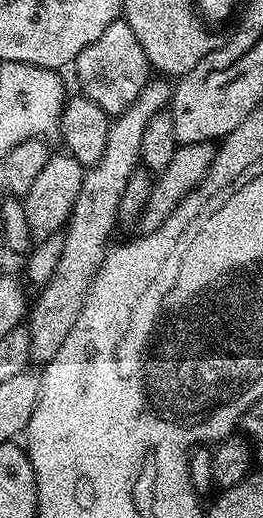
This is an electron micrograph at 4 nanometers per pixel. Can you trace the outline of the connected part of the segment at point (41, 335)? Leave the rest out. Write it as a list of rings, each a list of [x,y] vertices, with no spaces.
[[[169,80],[147,81],[140,95],[136,95],[132,107],[111,120],[108,143],[104,147],[104,155],[100,155],[100,163],[85,170],[80,195],[76,195],[70,220],[64,228],[64,251],[60,255],[60,263],[56,263],[52,279],[48,279],[48,283],[37,290],[38,298],[35,301],[33,298],[28,309],[28,328],[32,339],[30,360],[35,366],[46,366],[56,351],[64,347],[64,339],[68,339],[68,331],[72,331],[90,293],[90,285],[107,255],[114,225],[119,224],[120,195],[124,195],[128,179],[132,179],[140,167],[144,127],[148,127],[148,119],[152,119],[152,115],[163,112],[169,106],[171,96],[172,85]]]

